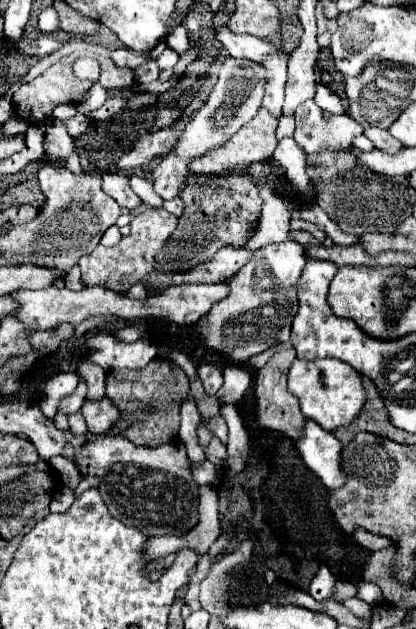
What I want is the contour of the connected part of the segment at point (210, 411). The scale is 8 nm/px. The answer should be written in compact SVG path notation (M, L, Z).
M198 374L192 378L190 388L192 388L194 400L196 400L196 406L198 406L200 414L202 414L202 418L208 420L208 418L216 416L216 414L218 414L218 400L216 400L216 396L208 396L208 394L204 392L204 388L202 388L202 380L200 380Z

